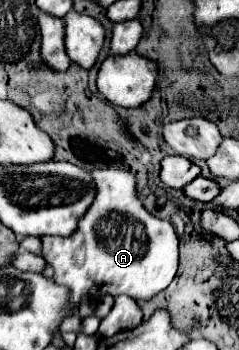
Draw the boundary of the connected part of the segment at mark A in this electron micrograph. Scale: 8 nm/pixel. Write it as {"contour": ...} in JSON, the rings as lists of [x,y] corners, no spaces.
{"contour":[[[92,169],[94,181],[94,201],[88,211],[82,215],[76,231],[70,237],[40,237],[42,241],[42,259],[54,267],[54,283],[60,283],[70,289],[70,315],[78,315],[80,301],[98,293],[96,299],[104,295],[128,295],[132,299],[152,299],[158,295],[176,275],[178,269],[178,235],[170,221],[150,215],[136,195],[134,175],[124,169]]]}

